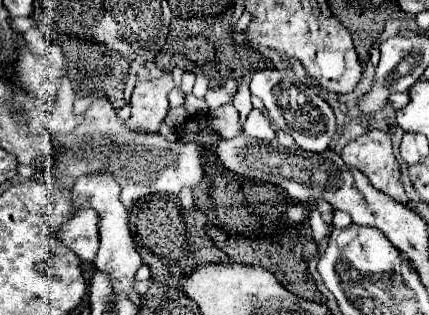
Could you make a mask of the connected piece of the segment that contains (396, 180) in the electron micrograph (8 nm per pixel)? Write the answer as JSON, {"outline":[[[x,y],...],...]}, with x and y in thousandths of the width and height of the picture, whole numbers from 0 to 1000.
{"outline":[[[858,413],[853,425],[844,425],[844,432],[834,432],[830,444],[811,451],[811,457],[797,470],[793,495],[797,495],[797,508],[802,508],[811,527],[821,527],[821,533],[839,540],[848,559],[858,559],[862,584],[867,584],[876,603],[886,603],[886,610],[895,610],[900,622],[928,635],[932,648],[951,648],[951,641],[956,641],[956,629],[946,622],[946,610],[942,610],[942,597],[937,597],[932,527],[928,527],[918,489],[914,489],[914,444],[909,444],[909,432],[904,432],[900,419],[890,419],[890,413]]]}

